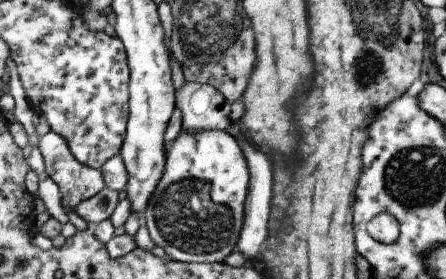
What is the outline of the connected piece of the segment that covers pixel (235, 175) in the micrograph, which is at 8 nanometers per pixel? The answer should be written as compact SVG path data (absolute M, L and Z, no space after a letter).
M212 129L211 131L183 130L174 144L168 147L164 176L156 187L155 194L152 195L151 203L148 204L147 211L143 214L141 221L148 227L155 244L161 246L170 258L185 263L222 263L223 258L230 256L238 248L242 235L242 226L244 226L244 214L246 214L244 212L244 204L246 204L246 198L248 198L248 184L250 184L248 162L246 162L246 156L244 156L242 146L240 146L240 142L236 140L236 137L233 137L228 131L221 131L220 129Z

